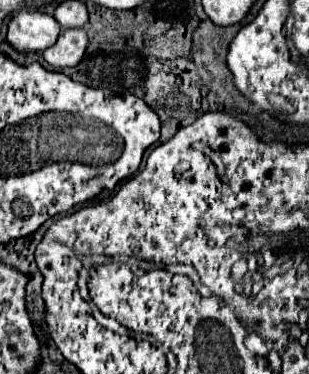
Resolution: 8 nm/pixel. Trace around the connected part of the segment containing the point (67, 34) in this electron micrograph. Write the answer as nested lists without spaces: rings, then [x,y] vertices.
[[[80,27],[64,29],[56,43],[48,47],[42,55],[52,67],[74,67],[84,57],[84,51],[88,47],[86,31]]]

